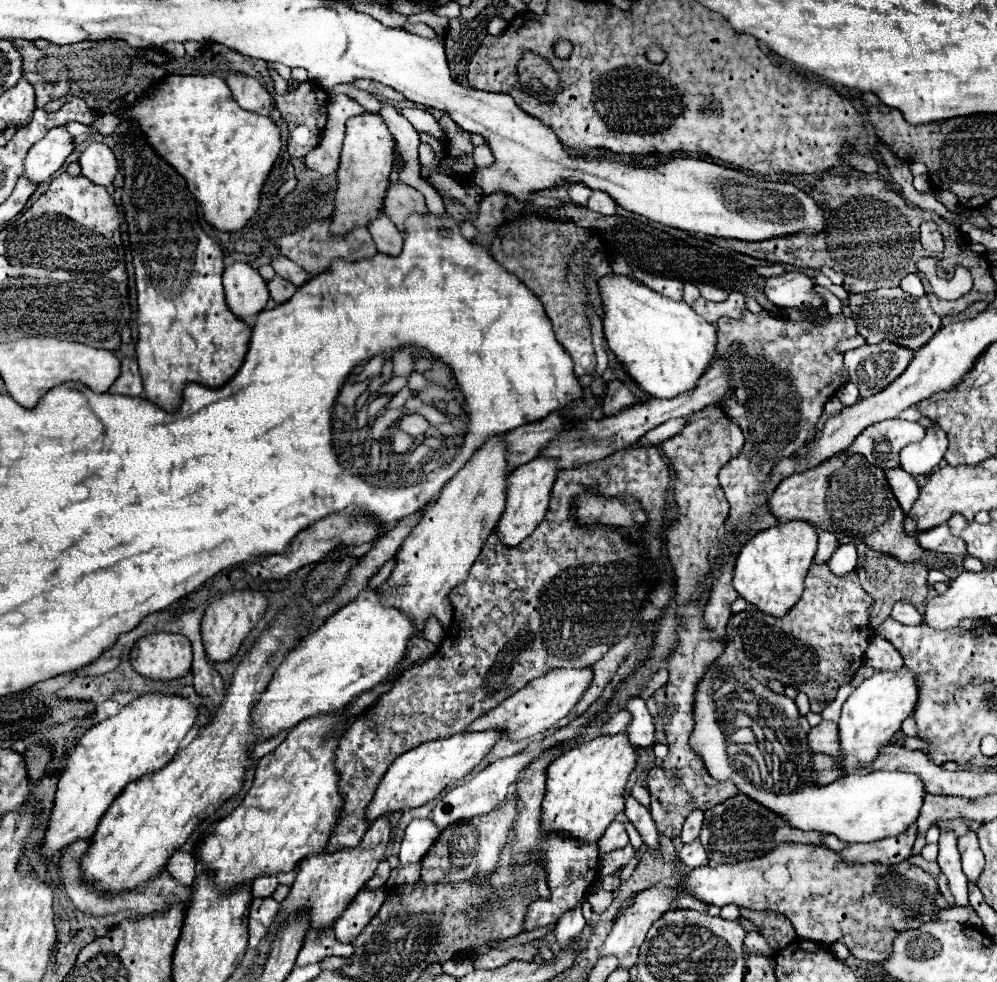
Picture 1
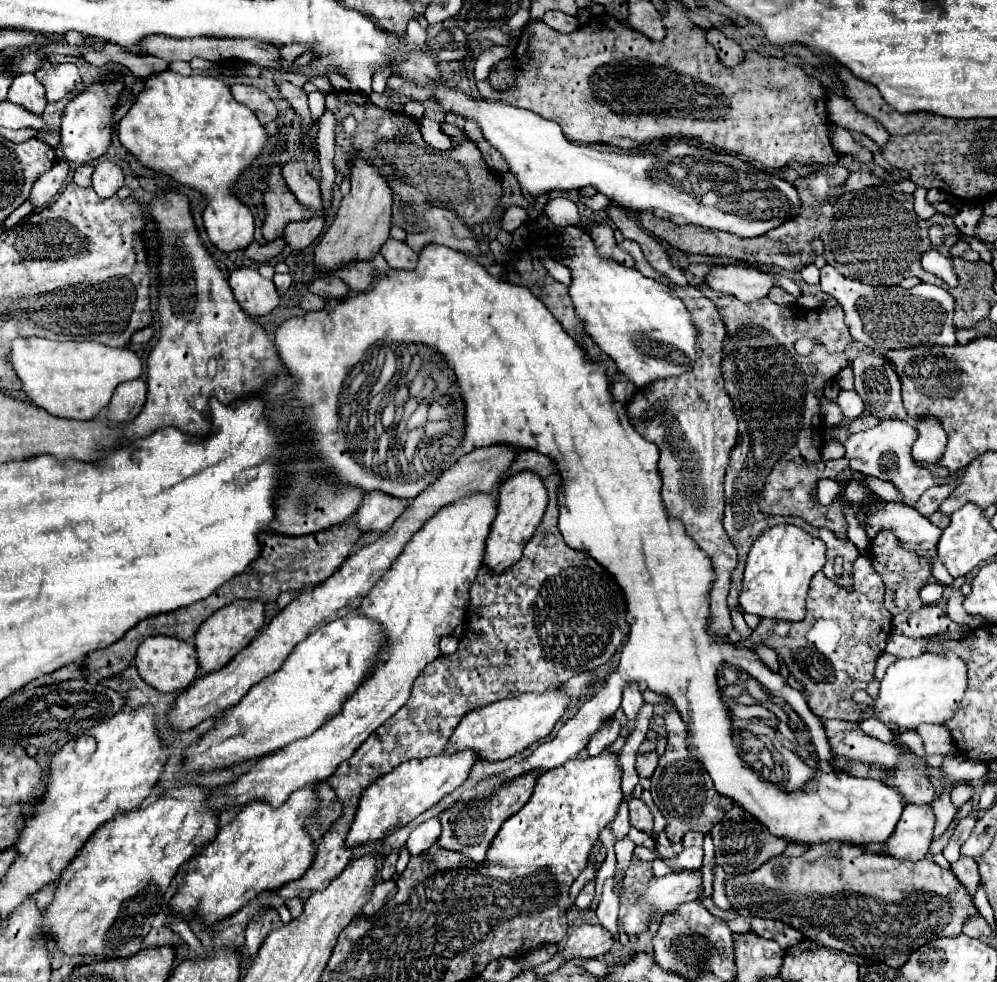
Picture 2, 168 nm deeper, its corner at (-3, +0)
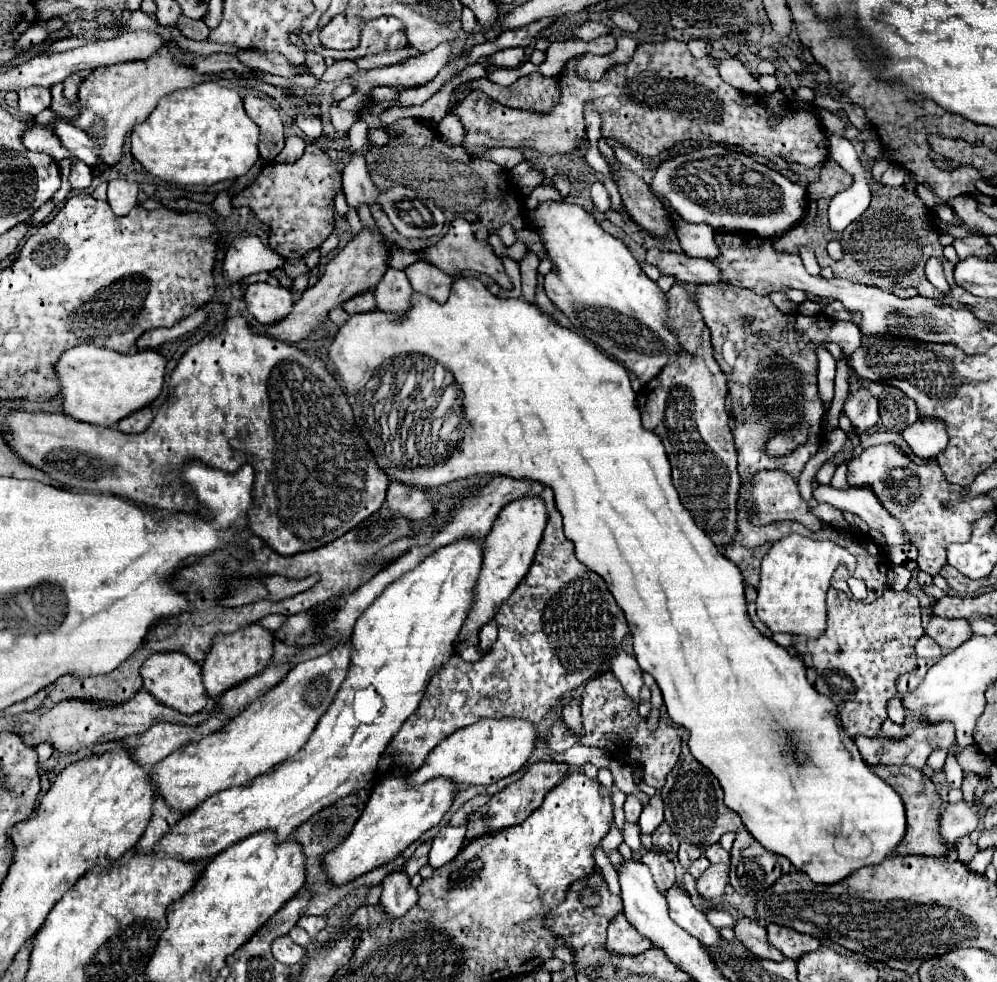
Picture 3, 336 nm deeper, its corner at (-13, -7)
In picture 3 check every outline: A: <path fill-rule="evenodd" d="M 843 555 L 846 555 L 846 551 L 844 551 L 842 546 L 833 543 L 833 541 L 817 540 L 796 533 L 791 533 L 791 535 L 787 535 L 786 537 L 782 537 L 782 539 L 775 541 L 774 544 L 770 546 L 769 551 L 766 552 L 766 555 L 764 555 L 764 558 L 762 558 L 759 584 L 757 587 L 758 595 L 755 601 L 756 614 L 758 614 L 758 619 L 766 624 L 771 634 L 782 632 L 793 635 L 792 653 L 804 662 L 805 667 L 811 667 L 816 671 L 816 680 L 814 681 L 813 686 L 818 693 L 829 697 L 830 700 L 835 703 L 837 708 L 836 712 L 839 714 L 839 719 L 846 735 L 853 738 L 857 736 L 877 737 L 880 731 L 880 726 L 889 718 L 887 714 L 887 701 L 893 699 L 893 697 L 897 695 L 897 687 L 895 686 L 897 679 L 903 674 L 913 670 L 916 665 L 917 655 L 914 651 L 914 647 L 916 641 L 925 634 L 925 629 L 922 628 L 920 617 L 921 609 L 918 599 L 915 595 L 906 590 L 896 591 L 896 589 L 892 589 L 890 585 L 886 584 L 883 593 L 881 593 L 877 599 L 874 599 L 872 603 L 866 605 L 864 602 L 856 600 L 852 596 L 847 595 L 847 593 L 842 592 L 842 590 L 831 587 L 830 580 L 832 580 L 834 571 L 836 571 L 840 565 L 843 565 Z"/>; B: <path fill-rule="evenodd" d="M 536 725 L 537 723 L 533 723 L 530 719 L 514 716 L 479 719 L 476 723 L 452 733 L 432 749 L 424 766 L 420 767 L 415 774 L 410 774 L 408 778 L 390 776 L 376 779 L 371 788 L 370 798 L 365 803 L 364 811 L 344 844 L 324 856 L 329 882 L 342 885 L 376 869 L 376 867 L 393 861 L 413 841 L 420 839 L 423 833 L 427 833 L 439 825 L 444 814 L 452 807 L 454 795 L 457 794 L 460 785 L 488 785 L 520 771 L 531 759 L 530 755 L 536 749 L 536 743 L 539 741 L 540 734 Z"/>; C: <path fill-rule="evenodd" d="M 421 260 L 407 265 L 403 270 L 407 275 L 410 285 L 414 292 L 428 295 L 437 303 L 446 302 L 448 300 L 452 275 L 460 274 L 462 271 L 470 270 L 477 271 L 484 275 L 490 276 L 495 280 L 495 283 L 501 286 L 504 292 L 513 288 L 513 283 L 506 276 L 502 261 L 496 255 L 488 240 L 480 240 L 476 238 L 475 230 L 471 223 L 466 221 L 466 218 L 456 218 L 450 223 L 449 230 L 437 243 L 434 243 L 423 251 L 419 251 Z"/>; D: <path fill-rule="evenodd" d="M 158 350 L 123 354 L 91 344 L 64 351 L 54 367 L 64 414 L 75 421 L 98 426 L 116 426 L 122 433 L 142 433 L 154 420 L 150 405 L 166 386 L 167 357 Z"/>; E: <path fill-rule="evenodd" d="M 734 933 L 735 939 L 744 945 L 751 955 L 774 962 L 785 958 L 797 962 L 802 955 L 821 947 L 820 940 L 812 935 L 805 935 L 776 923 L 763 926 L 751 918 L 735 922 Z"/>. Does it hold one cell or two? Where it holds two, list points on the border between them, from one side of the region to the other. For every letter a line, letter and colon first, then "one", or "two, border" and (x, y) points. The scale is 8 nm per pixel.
A: two, border (830, 585), (825, 597), (826, 625), (823, 631), (814, 637), (792, 634)
B: two, border (407, 778), (406, 780), (412, 784), (420, 784), (440, 775), (450, 778), (459, 785)
C: two, border (421, 260), (425, 259), (451, 275)
D: two, border (149, 406), (145, 405), (133, 410), (121, 418), (115, 425)
E: two, border (765, 926), (767, 940), (785, 957)

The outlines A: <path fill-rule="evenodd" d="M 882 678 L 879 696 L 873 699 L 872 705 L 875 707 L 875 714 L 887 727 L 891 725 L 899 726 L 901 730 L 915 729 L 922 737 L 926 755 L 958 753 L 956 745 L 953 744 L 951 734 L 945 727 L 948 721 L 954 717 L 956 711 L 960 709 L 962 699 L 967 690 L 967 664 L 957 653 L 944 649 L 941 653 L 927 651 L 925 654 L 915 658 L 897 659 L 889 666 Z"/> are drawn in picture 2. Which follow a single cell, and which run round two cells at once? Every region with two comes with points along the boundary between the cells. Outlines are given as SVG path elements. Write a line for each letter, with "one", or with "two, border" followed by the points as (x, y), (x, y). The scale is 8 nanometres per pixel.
A: two, border (944, 725), (924, 722), (915, 729)

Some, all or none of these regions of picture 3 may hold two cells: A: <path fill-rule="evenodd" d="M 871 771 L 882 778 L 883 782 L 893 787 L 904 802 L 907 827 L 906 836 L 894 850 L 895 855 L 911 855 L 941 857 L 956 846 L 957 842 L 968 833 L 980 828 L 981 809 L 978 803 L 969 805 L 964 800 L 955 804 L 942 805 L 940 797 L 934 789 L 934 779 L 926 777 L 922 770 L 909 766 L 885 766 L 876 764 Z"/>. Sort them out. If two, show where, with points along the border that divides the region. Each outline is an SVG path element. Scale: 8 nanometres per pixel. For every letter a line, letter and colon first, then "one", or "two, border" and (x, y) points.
A: two, border (942, 806), (936, 824), (940, 840), (948, 848)

